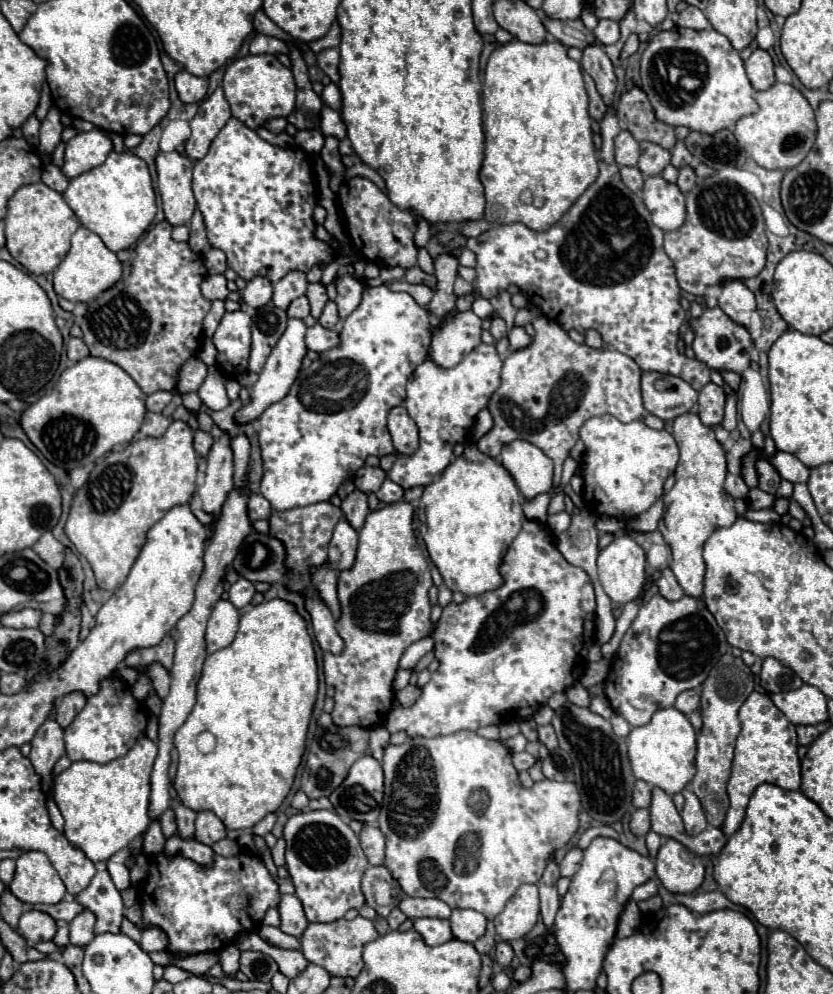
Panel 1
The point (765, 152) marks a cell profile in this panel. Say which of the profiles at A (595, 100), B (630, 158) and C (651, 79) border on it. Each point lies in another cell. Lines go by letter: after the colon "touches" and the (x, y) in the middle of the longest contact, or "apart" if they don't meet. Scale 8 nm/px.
A: apart
B: apart
C: touches (751, 113)

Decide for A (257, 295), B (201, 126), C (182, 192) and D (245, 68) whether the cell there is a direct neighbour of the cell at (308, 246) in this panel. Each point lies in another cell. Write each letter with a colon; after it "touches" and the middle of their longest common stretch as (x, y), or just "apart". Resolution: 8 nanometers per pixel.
A: touches (262, 277)
B: touches (212, 141)
C: touches (191, 186)
D: touches (243, 123)

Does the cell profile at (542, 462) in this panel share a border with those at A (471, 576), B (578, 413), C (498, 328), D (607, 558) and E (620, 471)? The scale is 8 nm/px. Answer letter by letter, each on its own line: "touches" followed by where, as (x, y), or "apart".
A: touches (512, 478)
B: touches (536, 447)
C: apart
D: apart
E: apart

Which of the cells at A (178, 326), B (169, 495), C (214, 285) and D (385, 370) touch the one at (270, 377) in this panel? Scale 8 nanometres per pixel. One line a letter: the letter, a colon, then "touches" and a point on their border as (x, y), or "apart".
A: apart
B: apart
C: apart
D: touches (282, 398)

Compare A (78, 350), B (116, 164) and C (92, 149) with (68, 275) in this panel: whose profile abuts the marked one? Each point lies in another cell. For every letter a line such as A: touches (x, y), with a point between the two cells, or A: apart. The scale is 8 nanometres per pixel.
A: apart
B: touches (98, 237)
C: apart

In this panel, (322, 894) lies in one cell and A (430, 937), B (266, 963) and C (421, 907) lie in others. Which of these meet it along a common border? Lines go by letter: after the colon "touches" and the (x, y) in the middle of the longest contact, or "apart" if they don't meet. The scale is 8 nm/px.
A: apart
B: apart
C: apart

